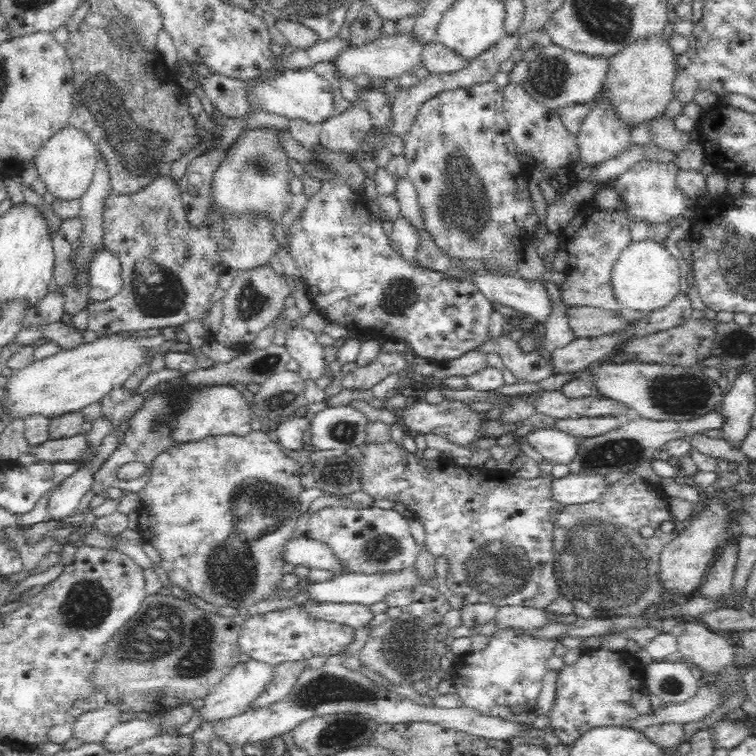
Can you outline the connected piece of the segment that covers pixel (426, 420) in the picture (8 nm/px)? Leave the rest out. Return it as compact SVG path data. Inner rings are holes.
M443 400L440 404L436 405L427 402L414 402L412 406L406 406L404 412L402 412L400 425L410 434L434 433L442 436L448 442L466 447L475 444L483 437L479 433L479 429L484 420L486 420L484 413L480 414L473 411L466 402Z

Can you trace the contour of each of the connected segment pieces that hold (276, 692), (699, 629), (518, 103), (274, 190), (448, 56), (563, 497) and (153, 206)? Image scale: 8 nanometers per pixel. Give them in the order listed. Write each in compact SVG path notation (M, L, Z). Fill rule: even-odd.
M322 656L310 658L310 660L300 660L295 662L284 662L276 668L273 668L273 674L270 682L266 684L264 690L248 704L248 708L266 707L273 702L288 696L292 691L293 684L296 683L297 676L301 674L302 667L320 667L324 663Z
M682 620L682 634L677 637L677 652L682 660L702 671L721 672L733 662L734 647L703 623Z
M509 83L503 88L503 107L511 138L518 151L529 155L532 160L544 161L548 169L573 167L579 158L577 136L566 130L555 110L536 102L520 83Z
M259 128L244 131L240 135L231 138L224 162L221 162L216 172L214 172L211 192L212 195L216 196L216 203L224 208L223 210L255 210L269 216L269 218L273 218L274 221L278 221L284 212L288 210L291 203L292 194L289 184L292 171L288 161L289 159L286 157L284 150L277 142L277 136L271 130Z
M440 41L429 42L420 50L422 66L432 73L450 73L460 70L468 61L456 56L452 49L445 47Z
M569 473L561 478L553 478L550 497L562 506L594 502L606 490L607 485L602 475Z
M170 177L158 178L136 194L110 196L104 209L102 245L120 262L122 286L114 298L89 302L87 329L108 337L124 331L183 325L195 319L204 322L212 305L211 297L219 287L218 277L226 268L218 258L218 243L209 236L209 227L196 228L187 219L178 182Z

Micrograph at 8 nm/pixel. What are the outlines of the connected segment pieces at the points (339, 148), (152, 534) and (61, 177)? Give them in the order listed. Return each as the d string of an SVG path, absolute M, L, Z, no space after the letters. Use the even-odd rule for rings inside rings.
M356 101L342 114L333 115L319 125L319 143L336 153L358 151L362 140L372 128L368 107Z
M252 431L246 437L236 435L220 435L202 438L194 442L176 443L166 450L163 450L152 460L150 480L146 486L138 492L141 500L137 512L137 531L145 542L150 543L159 552L161 566L166 570L166 574L173 584L184 591L194 594L200 599L204 599L212 605L219 607L240 607L248 608L261 601L270 601L274 598L285 598L283 595L275 597L274 588L282 580L284 563L280 561L280 548L284 546L286 540L292 538L292 533L296 530L297 518L300 518L300 508L298 498L303 491L300 478L303 474L302 466L289 457L278 442L272 441L265 431Z
M66 126L46 142L33 160L38 168L38 179L46 184L47 193L52 194L57 201L76 201L92 183L97 164L97 149L84 132Z

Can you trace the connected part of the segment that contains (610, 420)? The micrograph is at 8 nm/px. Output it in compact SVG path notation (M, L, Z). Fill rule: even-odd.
M623 415L596 416L596 417L578 417L556 419L554 429L560 432L566 432L570 436L586 438L596 436L608 430L618 428L625 421Z

